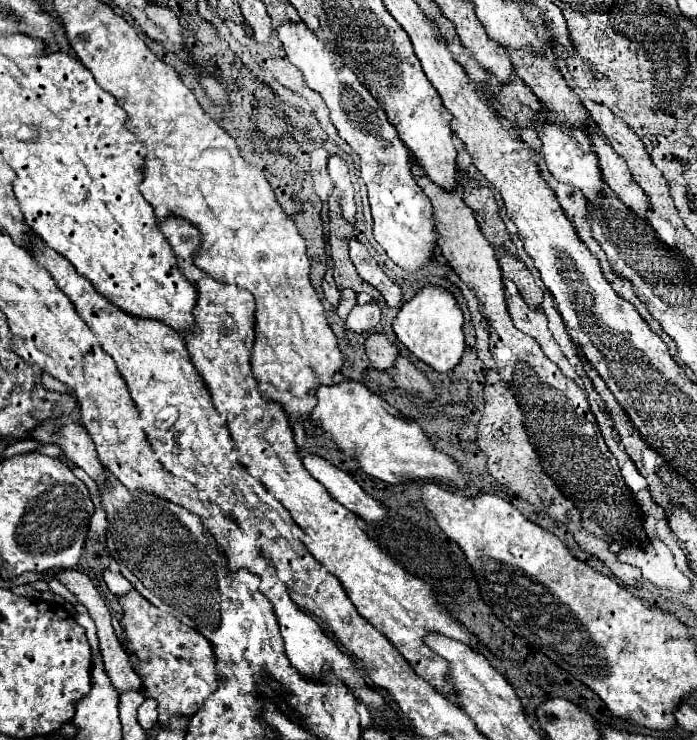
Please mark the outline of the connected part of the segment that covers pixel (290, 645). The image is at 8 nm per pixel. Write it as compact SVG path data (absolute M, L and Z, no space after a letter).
M281 583L281 597L279 597L279 593L271 593L269 599L271 599L271 603L273 603L275 615L277 615L279 625L281 625L281 635L283 635L283 639L285 639L285 653L287 653L291 665L293 665L301 675L305 675L305 677L309 677L309 679L321 679L321 667L323 667L323 663L327 661L327 663L331 663L333 673L335 673L339 679L343 679L343 681L351 687L351 691L353 691L355 695L359 695L359 701L361 701L361 703L365 703L365 705L367 705L369 709L373 709L373 711L375 711L375 709L381 709L381 707L387 707L385 701L383 701L383 697L381 697L377 691L369 689L369 687L363 683L363 677L361 677L359 669L353 665L351 657L347 657L345 653L341 653L341 651L337 649L337 645L321 631L321 627L317 625L317 621L315 621L313 617L309 617L305 611L301 611L301 609L289 599L285 583Z

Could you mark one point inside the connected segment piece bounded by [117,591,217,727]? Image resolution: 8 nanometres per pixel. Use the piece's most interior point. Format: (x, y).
(177, 667)

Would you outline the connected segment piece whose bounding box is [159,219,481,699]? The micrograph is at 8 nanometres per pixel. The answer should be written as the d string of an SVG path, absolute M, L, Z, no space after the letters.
M167 219L167 223L159 223L159 227L177 255L179 269L185 277L195 281L199 289L195 307L197 329L195 333L185 335L185 343L191 361L207 383L213 405L227 417L227 431L233 441L229 461L241 463L241 467L245 467L251 475L241 477L241 491L253 491L257 485L261 485L267 495L277 499L291 513L295 525L299 525L309 537L309 553L339 579L357 613L377 631L383 631L383 635L395 645L395 649L423 681L433 685L445 697L455 699L455 687L447 681L449 663L427 647L425 637L439 633L465 643L473 651L481 651L477 637L439 605L425 581L413 577L401 565L397 565L379 545L373 545L373 539L357 525L357 515L367 523L385 519L385 505L367 495L347 473L333 467L319 455L307 455L301 461L283 409L277 407L277 403L267 403L259 395L257 381L251 371L251 351L255 343L253 295L239 293L237 285L217 281L191 263L191 253L195 253L195 247L199 245L199 231L195 231L195 227L179 223L179 219Z

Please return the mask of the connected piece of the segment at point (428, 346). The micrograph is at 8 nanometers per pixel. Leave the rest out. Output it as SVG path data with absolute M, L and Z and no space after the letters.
M427 285L415 293L415 297L401 305L397 317L393 319L393 331L397 339L421 361L431 365L439 373L451 371L465 349L463 335L463 311L455 301L453 293L441 285Z

